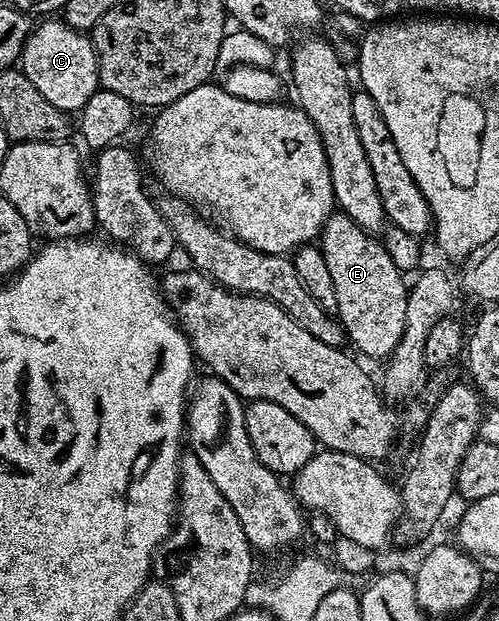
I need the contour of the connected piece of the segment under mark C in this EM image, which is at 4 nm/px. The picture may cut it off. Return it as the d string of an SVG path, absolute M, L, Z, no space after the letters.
M61 19L45 20L48 21L40 25L37 23L31 29L22 47L20 70L52 106L65 112L81 111L100 88L98 58L93 41L85 33L68 27Z

